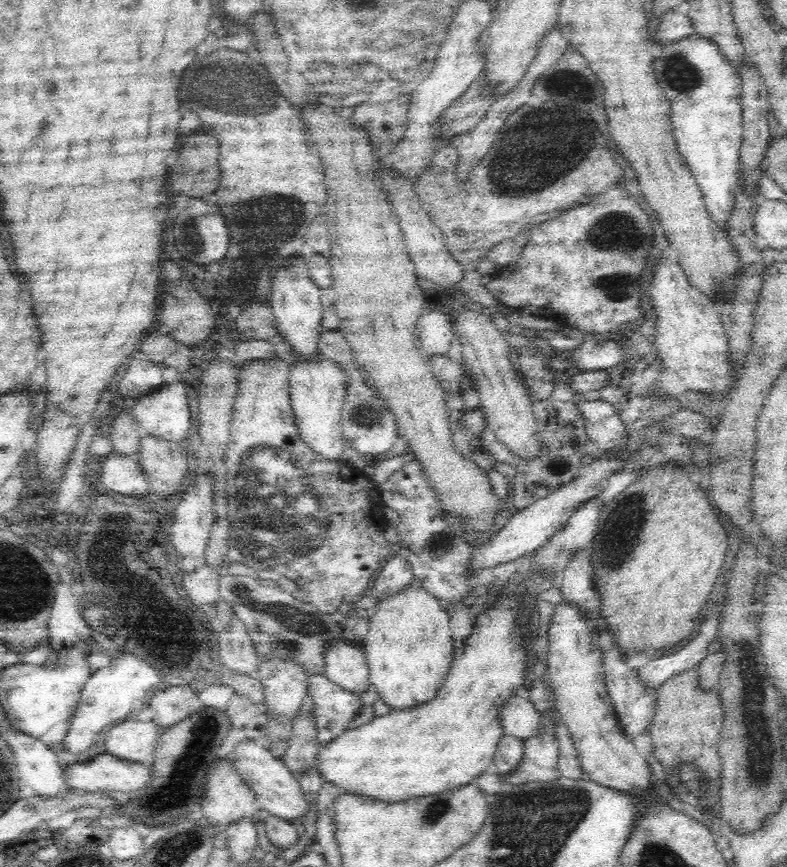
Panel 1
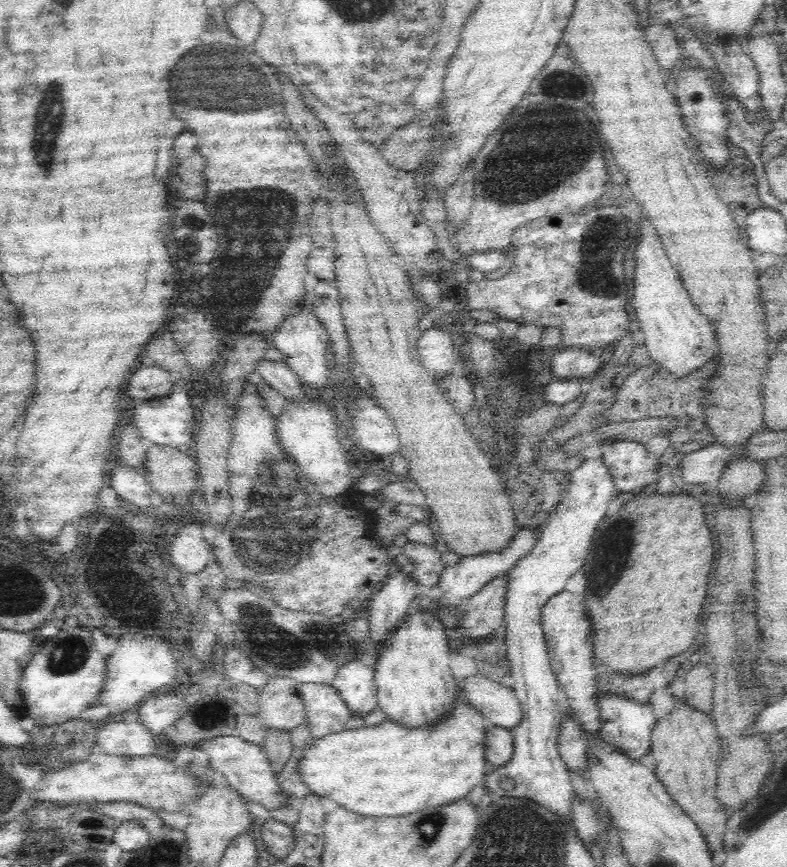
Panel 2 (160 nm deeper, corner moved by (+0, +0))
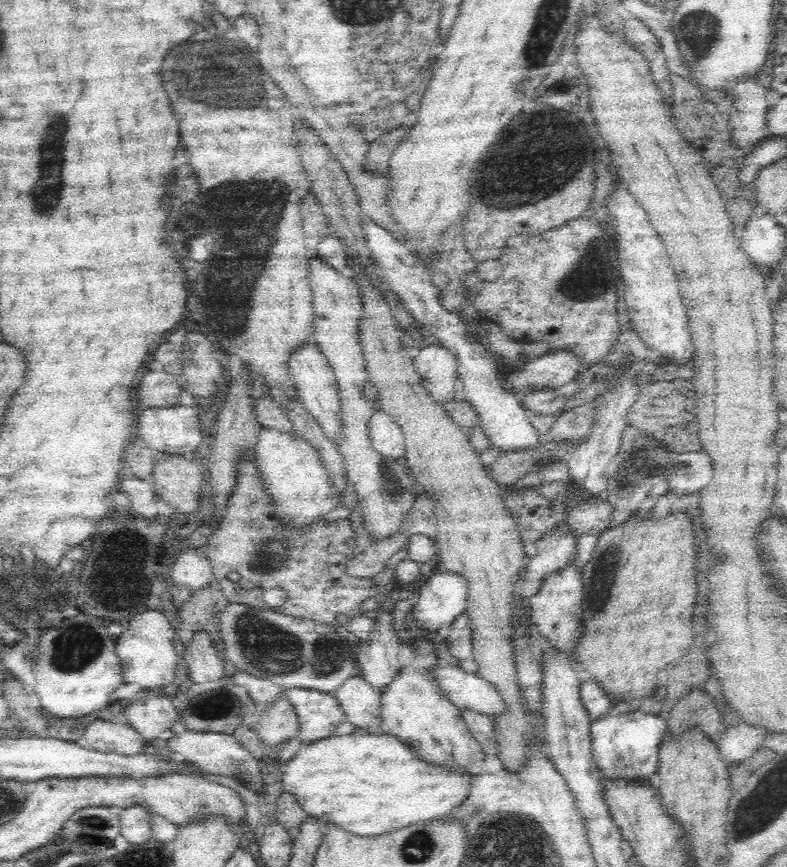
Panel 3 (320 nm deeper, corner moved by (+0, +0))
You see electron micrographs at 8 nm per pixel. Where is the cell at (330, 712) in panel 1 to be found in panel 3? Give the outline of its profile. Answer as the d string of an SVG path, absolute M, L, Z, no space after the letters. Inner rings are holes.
M287 688L283 696L294 707L298 719L296 737L303 745L331 737L334 728L345 721L343 708L335 695L310 689Z

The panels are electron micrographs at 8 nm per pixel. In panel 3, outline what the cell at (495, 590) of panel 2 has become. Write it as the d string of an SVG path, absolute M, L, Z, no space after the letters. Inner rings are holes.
M464 612L448 628L440 638L442 645L448 648L450 655L454 657L456 666L464 672L476 673L472 651L472 629L468 621L468 613Z

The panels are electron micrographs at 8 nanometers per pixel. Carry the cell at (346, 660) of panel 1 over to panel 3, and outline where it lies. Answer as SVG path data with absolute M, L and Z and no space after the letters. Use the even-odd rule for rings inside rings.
M356 674L345 680L334 695L343 708L345 720L354 728L364 728L372 736L386 734L381 719L381 696L362 676Z

